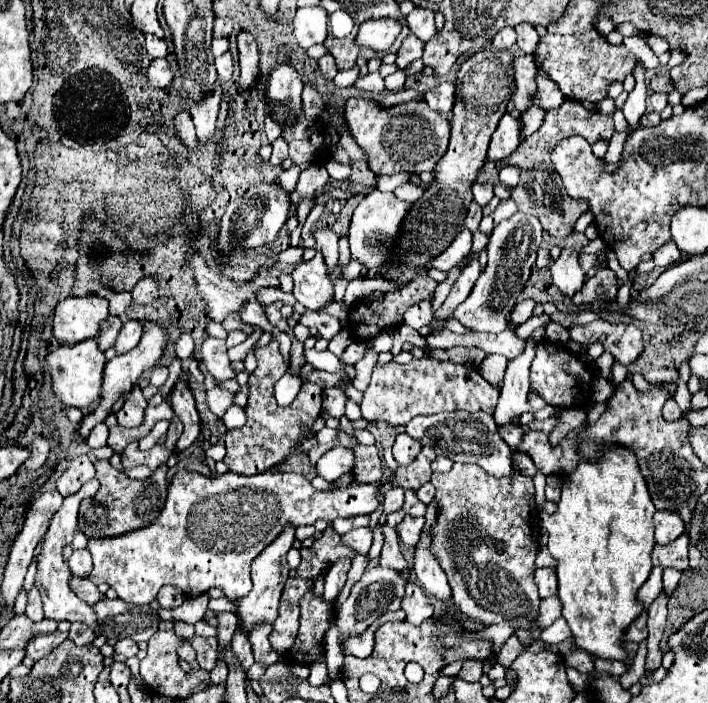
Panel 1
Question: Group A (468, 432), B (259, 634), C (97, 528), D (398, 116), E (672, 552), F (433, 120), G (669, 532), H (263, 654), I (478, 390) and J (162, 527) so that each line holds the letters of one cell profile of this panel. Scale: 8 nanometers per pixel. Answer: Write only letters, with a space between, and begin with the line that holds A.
A
B H
C
D F
E
G
I
J

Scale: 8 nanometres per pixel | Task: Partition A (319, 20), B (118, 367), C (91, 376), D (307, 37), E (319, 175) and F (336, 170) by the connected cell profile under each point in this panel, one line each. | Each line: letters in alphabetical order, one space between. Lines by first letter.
A D
B
C
E
F

